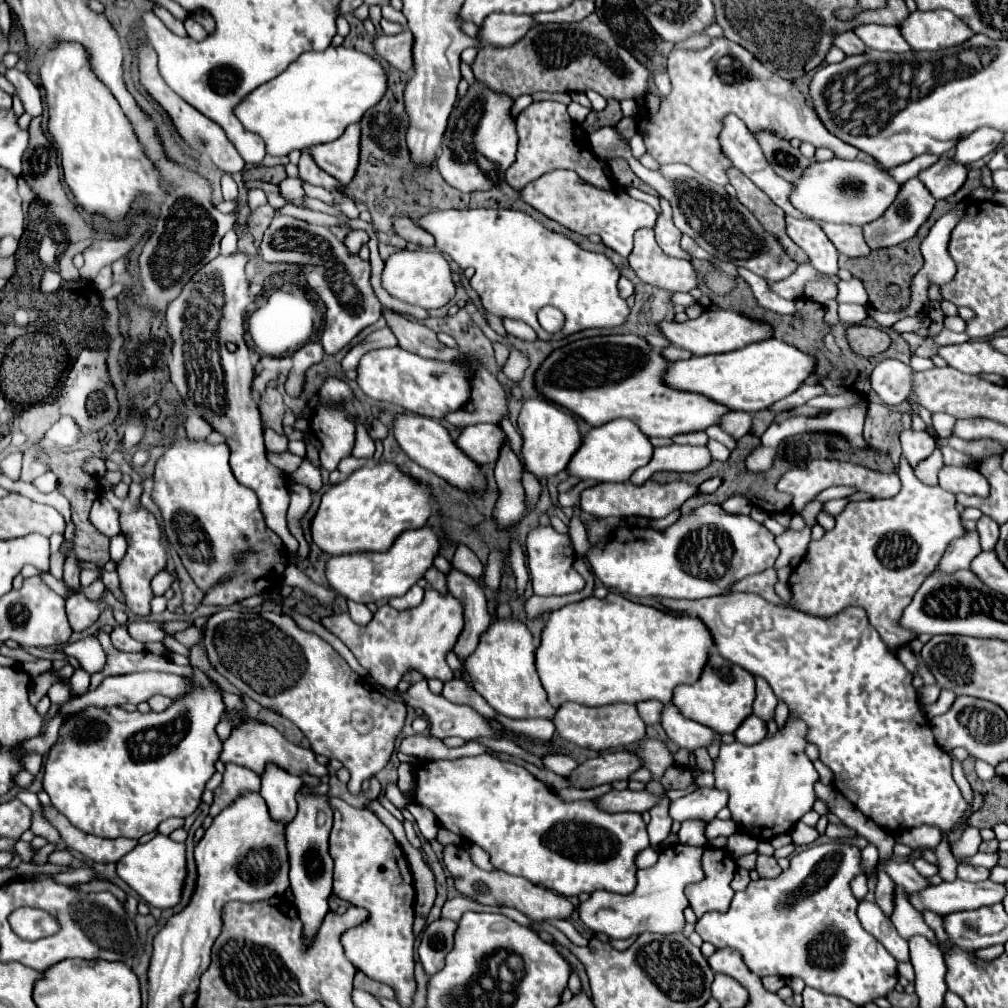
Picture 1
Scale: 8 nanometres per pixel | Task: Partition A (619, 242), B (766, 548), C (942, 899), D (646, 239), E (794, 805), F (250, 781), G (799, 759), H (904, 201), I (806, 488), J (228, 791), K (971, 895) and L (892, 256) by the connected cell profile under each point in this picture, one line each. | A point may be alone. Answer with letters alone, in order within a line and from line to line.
A
B
C K
D
E G
F J
H
I
L

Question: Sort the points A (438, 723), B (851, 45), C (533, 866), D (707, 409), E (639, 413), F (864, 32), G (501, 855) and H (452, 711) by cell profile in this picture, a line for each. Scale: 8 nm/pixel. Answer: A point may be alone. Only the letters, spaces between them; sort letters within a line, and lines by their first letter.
A H
B
C G
D E
F

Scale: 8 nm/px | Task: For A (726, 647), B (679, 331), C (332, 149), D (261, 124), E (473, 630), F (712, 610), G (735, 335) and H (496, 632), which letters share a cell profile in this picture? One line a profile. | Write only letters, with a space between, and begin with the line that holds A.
A F
B G
C
D
E
H

